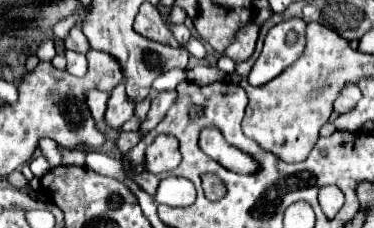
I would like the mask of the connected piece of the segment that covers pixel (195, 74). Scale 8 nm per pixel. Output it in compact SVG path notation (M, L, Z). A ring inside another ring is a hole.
M198 65L187 70L187 79L199 85L208 85L214 82L225 81L227 74L217 67Z

